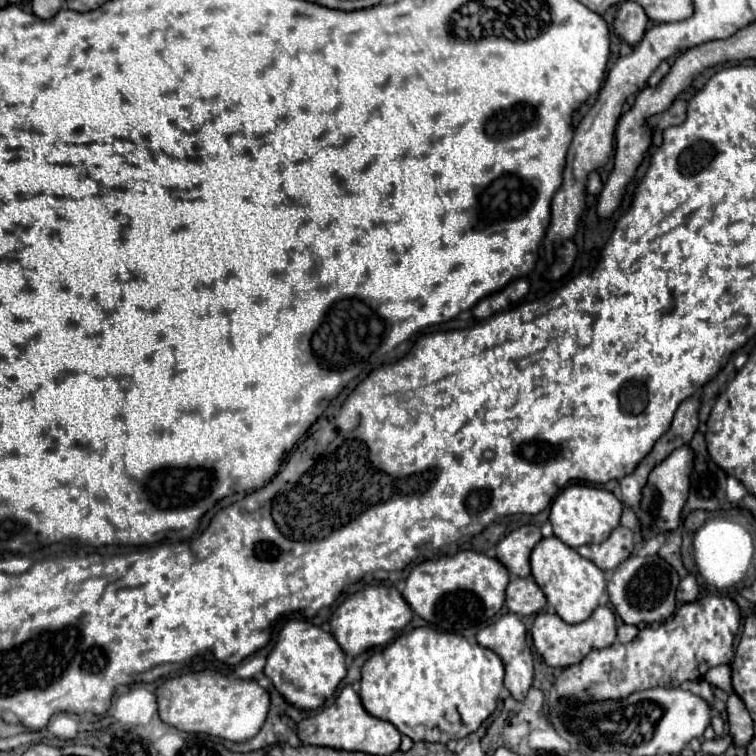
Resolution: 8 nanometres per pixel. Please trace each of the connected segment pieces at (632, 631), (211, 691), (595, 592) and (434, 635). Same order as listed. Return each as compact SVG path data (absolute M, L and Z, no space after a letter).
M621 625L619 629L617 629L617 641L619 643L629 643L629 641L633 641L635 637L637 637L637 633L639 633L639 629L635 627L635 625Z
M203 669L163 681L157 687L159 717L177 729L207 733L229 741L247 741L255 737L269 713L271 697L255 679L235 679L221 669Z
M557 537L541 539L535 545L531 553L531 571L533 571L531 575L535 577L537 585L547 595L547 605L544 611L559 615L565 623L585 621L593 613L593 609L599 605L599 599L607 589L603 571L597 569L593 561L581 557L575 549L571 549Z
M430 626L403 633L365 661L359 689L363 707L373 717L393 723L413 741L447 743L461 739L463 729L461 713L457 713L459 699L453 691L453 673L457 673L473 653L477 653L477 677L489 677L493 685L503 685L503 663L491 649L473 649L473 643L463 635Z

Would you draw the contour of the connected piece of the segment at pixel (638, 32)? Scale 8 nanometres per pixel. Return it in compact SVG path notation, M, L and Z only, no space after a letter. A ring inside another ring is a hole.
M625 1L617 11L615 31L627 43L637 45L645 35L647 23L649 23L649 19L645 17L645 9L641 9L641 5L633 5L633 1Z

